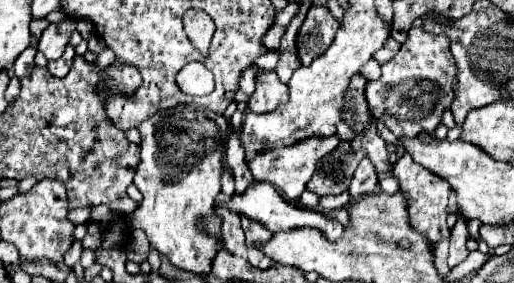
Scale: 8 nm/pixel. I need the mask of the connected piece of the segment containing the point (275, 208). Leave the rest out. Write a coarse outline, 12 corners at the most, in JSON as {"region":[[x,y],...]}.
{"region":[[251,185],[227,201],[267,229],[317,227],[329,239],[343,225],[283,201],[273,185]]}

